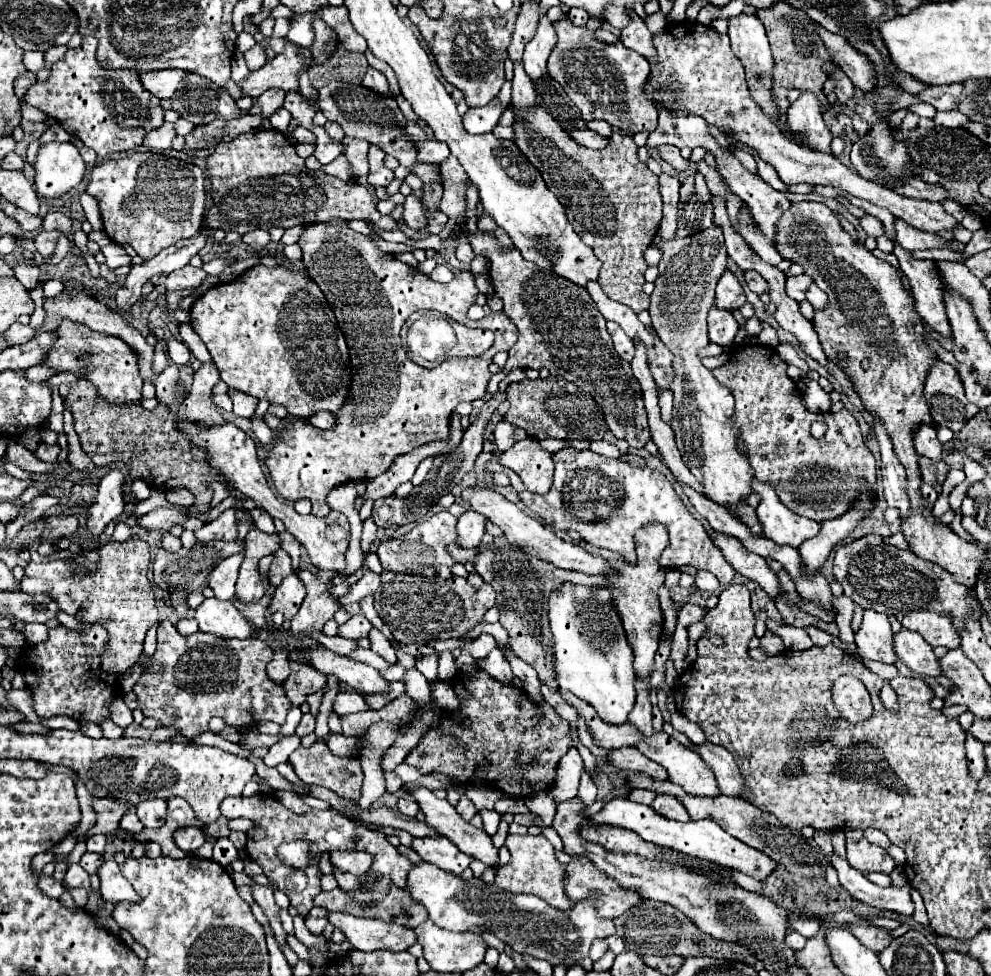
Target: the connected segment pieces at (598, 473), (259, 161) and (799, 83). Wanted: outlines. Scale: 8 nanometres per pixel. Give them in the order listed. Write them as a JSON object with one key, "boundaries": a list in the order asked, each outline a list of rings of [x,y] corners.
{"boundaries":[[[[564,447],[553,453],[552,458],[555,470],[554,485],[550,487],[550,491],[546,495],[532,495],[530,491],[518,493],[520,501],[530,511],[534,511],[548,527],[552,527],[554,531],[566,531],[566,533],[576,531],[576,533],[580,533],[580,537],[584,541],[622,555],[626,559],[626,563],[634,563],[634,559],[636,559],[634,531],[640,527],[652,525],[652,523],[662,523],[662,525],[666,525],[668,535],[670,535],[670,545],[664,549],[664,553],[660,557],[660,565],[664,569],[680,569],[684,565],[692,565],[696,569],[706,569],[706,571],[714,573],[722,585],[732,581],[732,577],[736,573],[734,567],[730,567],[730,563],[726,563],[726,557],[722,555],[722,551],[718,551],[718,547],[714,547],[714,541],[706,533],[704,525],[686,509],[684,501],[676,495],[672,483],[666,479],[664,473],[652,471],[648,467],[636,467],[636,465],[630,465],[628,461],[610,459],[610,457],[598,455],[590,449],[576,451],[572,447]]],[[[254,129],[246,135],[238,135],[238,139],[230,143],[218,143],[214,153],[206,157],[206,167],[212,179],[212,207],[208,211],[206,225],[212,229],[236,231],[240,235],[254,231],[254,229],[272,229],[272,227],[296,227],[296,225],[312,225],[330,221],[334,217],[340,219],[362,219],[372,223],[374,229],[384,231],[400,231],[400,223],[388,215],[382,215],[376,209],[376,197],[370,193],[368,187],[360,185],[356,179],[346,183],[324,171],[312,171],[304,165],[304,159],[298,157],[294,145],[288,137],[276,129]]],[[[786,1],[774,3],[774,7],[770,7],[770,11],[756,9],[756,17],[766,27],[766,35],[770,39],[770,47],[772,47],[772,55],[774,55],[774,63],[776,63],[772,91],[774,91],[774,97],[778,99],[780,119],[787,123],[787,110],[790,106],[787,95],[790,89],[794,89],[794,87],[808,89],[808,91],[814,91],[816,95],[822,95],[822,85],[828,79],[826,71],[822,71],[822,65],[832,63],[830,51],[826,51],[826,45],[822,43],[822,39],[818,39],[816,21],[812,21],[804,11],[788,5]]]]}

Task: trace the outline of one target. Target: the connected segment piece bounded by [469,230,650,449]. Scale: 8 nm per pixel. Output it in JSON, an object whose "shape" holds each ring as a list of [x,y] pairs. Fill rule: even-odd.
{"shape":[[[477,230],[469,234],[469,241],[475,254],[484,255],[490,261],[488,275],[494,291],[504,301],[504,313],[518,327],[518,341],[508,349],[508,363],[492,375],[486,395],[492,397],[498,391],[498,383],[506,379],[512,367],[546,367],[552,375],[560,375],[586,389],[604,411],[606,425],[618,439],[626,439],[630,447],[636,449],[644,447],[650,439],[650,431],[638,379],[634,379],[630,363],[618,359],[606,331],[606,319],[598,307],[594,307],[588,291],[568,279],[562,279],[554,271],[522,259],[516,249],[500,247],[497,239],[488,233]],[[524,291],[526,297],[522,297]]]}

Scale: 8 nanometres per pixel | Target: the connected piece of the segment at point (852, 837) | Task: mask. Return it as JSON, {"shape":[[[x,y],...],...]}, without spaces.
{"shape":[[[846,829],[846,859],[848,863],[862,871],[880,871],[880,873],[892,873],[894,869],[894,859],[886,853],[886,849],[872,845],[862,829]]]}

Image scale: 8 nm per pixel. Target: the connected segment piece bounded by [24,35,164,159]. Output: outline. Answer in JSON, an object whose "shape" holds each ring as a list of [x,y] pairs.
{"shape":[[[86,35],[80,47],[68,49],[66,55],[52,65],[48,81],[34,83],[28,89],[24,101],[46,115],[56,117],[70,135],[94,149],[100,159],[112,159],[116,153],[134,151],[150,131],[162,127],[164,109],[160,99],[142,87],[138,71],[102,69],[96,59],[96,49],[98,39]]]}

